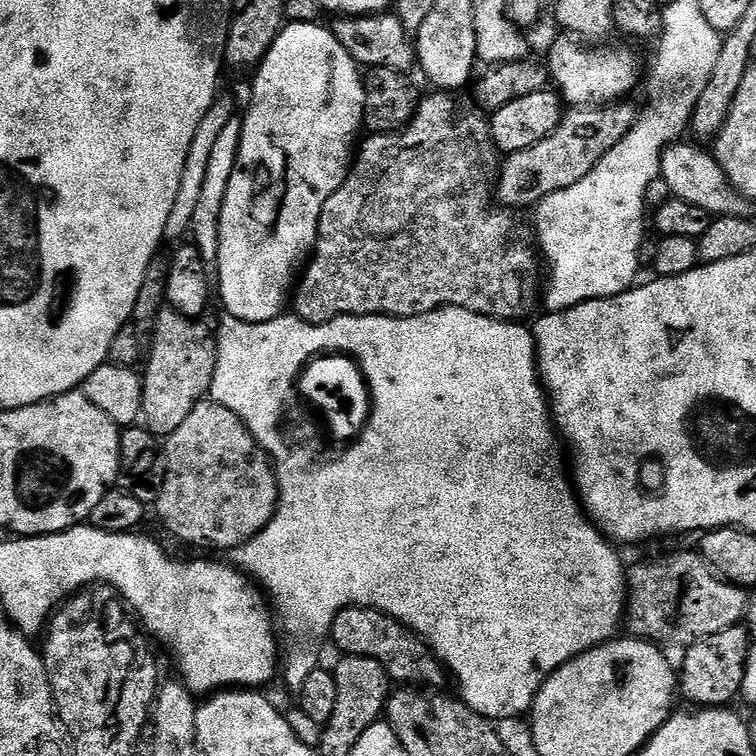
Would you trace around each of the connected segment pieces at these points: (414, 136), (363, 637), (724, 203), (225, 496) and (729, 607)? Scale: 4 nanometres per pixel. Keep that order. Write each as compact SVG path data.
M436 90L436 91L433 91L433 92L432 92L432 93L431 93L431 94L432 94L432 95L433 95L433 96L428 96L428 95L425 95L425 96L424 96L424 97L423 97L423 99L421 99L421 101L420 101L420 104L419 104L419 106L418 106L418 107L417 107L417 108L416 108L416 113L415 113L415 114L413 114L413 116L412 116L412 120L411 120L411 122L410 122L410 123L408 123L408 124L407 124L407 125L406 125L406 126L405 126L405 128L401 128L401 129L400 129L400 131L399 131L399 132L390 132L390 133L387 133L387 134L372 134L372 135L369 135L369 136L368 136L368 137L367 137L367 138L368 138L368 139L369 139L369 140L368 140L368 141L366 141L366 142L365 142L365 144L364 144L364 141L363 141L363 143L361 143L361 144L360 144L360 145L359 145L359 148L358 148L358 151L357 151L357 152L356 152L356 153L355 153L355 156L354 156L354 159L353 159L353 162L352 162L352 167L351 167L351 168L349 168L349 169L348 169L348 177L347 177L347 178L346 178L346 182L345 182L345 183L344 183L344 184L343 184L343 186L342 186L342 187L341 187L341 188L340 188L340 189L338 189L338 191L336 191L336 193L335 193L335 194L333 194L333 196L332 196L332 197L331 197L331 198L330 198L330 202L326 202L326 206L325 206L325 207L324 207L324 209L323 209L323 210L322 210L322 218L321 218L321 219L320 219L320 236L319 236L319 238L318 238L318 239L317 239L317 240L316 240L316 250L315 250L315 253L314 253L314 255L313 255L313 256L312 256L312 257L311 257L311 260L310 260L310 263L309 263L309 264L308 264L308 265L307 265L307 268L306 268L306 271L305 271L305 272L304 272L304 273L303 273L303 276L302 276L302 279L301 279L301 280L300 280L300 281L299 281L299 284L298 284L298 287L297 287L297 288L296 288L296 289L295 289L295 292L294 292L294 312L295 312L295 315L297 315L297 316L299 316L299 317L300 317L300 319L302 319L302 320L304 320L304 321L306 321L306 323L308 323L308 324L325 324L325 323L326 323L326 322L330 322L330 321L331 321L331 320L333 320L333 319L334 319L334 318L338 318L338 317L339 317L339 316L421 316L421 315L422 315L422 314L426 314L426 313L427 313L427 312L433 312L433 311L434 311L434 310L438 310L438 309L439 309L439 308L465 308L465 309L466 309L466 310L470 310L470 311L471 311L471 312L477 312L477 313L478 313L478 314L482 314L482 315L483 315L483 316L493 316L493 317L494 317L494 318L495 318L495 320L507 320L507 321L509 321L509 322L516 322L516 321L519 321L519 320L520 320L520 319L521 319L521 318L524 318L524 317L520 317L520 316L524 316L524 315L526 315L526 314L527 314L527 312L528 312L528 307L530 307L530 306L531 306L531 304L532 304L532 303L534 303L534 302L535 302L535 300L538 300L538 292L537 292L537 296L536 296L536 256L537 256L537 253L536 253L536 252L535 252L535 251L534 251L534 248L533 248L533 252L534 252L534 253L532 253L532 248L531 248L531 246L530 246L530 245L528 245L528 244L527 244L527 242L526 242L526 241L524 241L524 240L519 240L519 238L518 238L518 237L516 237L516 220L515 220L515 218L514 218L514 217L512 217L512 216L515 216L515 215L513 215L513 213L512 213L512 212L511 212L511 211L508 211L508 210L505 210L505 209L504 209L504 208L503 208L503 207L500 207L500 206L495 206L495 207L496 207L496 208L492 208L492 204L493 204L493 205L494 205L494 193L495 193L495 190L496 190L496 181L497 181L497 179L498 179L498 173L499 173L499 171L500 171L500 165L501 165L501 163L502 163L502 160L501 160L501 157L500 157L500 156L499 156L499 155L498 155L498 149L497 149L497 147L496 147L496 144L495 144L495 142L494 142L494 141L492 141L492 130L491 130L491 127L490 127L490 124L489 124L489 121L488 121L488 120L487 120L487 119L485 119L485 117L484 117L484 120L483 120L483 118L482 118L482 117L480 117L480 116L479 116L479 114L478 114L478 113L476 113L476 112L459 112L459 110L458 110L458 109L456 109L456 104L455 104L455 102L454 102L454 101L452 101L452 100L455 100L455 99L453 99L453 97L452 97L452 96L451 96L451 95L449 95L449 93L446 93L446 92L441 92L441 91L439 91L439 90Z
M342 608L332 619L330 640L336 643L337 653L345 656L365 656L374 658L388 671L389 681L404 686L407 680L413 680L413 685L429 684L429 689L440 690L446 680L446 668L435 656L431 648L420 639L416 633L411 632L399 620L390 618L373 608Z
M677 142L668 147L663 152L660 163L661 178L668 184L671 195L675 199L706 210L713 217L751 217L753 203L747 197L741 196L729 183L715 157L709 151L706 153L684 143Z
M205 398L163 445L164 481L154 511L170 535L196 548L231 553L272 521L280 501L276 469L238 414Z
M699 551L682 552L672 556L661 564L648 560L645 564L636 564L626 572L626 632L629 637L638 640L650 640L657 646L682 647L685 650L705 638L719 634L721 630L737 627L748 615L749 593L738 584L725 580L720 573L706 562Z

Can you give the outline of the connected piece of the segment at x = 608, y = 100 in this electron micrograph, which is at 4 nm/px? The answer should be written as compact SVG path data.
M564 39L568 40L553 42L546 67L555 91L565 105L572 108L603 108L627 97L624 95L635 86L640 76L640 60L630 49L585 46L579 39Z

